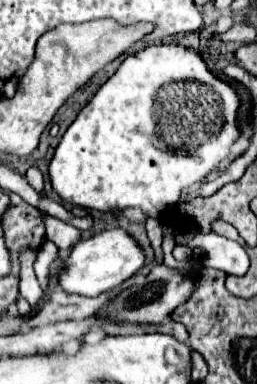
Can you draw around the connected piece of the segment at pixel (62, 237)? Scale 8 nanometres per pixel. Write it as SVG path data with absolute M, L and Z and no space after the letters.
M46 216L44 226L46 226L46 236L64 252L68 252L74 246L74 242L80 240L80 230L74 228L72 224L66 224L60 218Z

